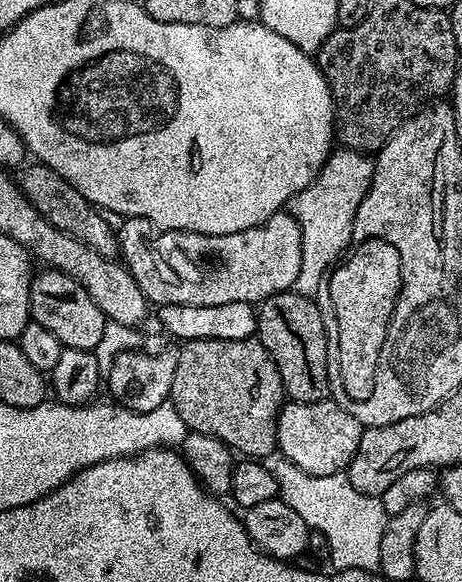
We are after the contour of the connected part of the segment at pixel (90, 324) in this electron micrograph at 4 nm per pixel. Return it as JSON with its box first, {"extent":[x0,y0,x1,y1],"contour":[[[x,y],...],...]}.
{"extent":[30,269,108,351],"contour":[[[42,269],[30,280],[30,317],[33,322],[44,325],[52,337],[61,341],[63,347],[93,351],[101,341],[108,320],[101,309],[88,297],[88,293],[72,277],[63,271]]]}

